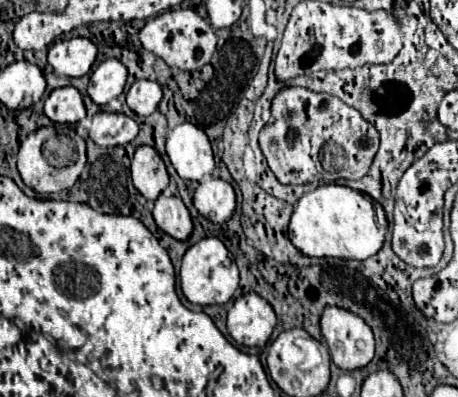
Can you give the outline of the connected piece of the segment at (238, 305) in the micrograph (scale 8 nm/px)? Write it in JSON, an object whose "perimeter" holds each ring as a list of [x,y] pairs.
{"perimeter":[[[256,293],[238,297],[228,311],[228,333],[244,347],[264,347],[274,331],[276,315],[268,301]]]}

